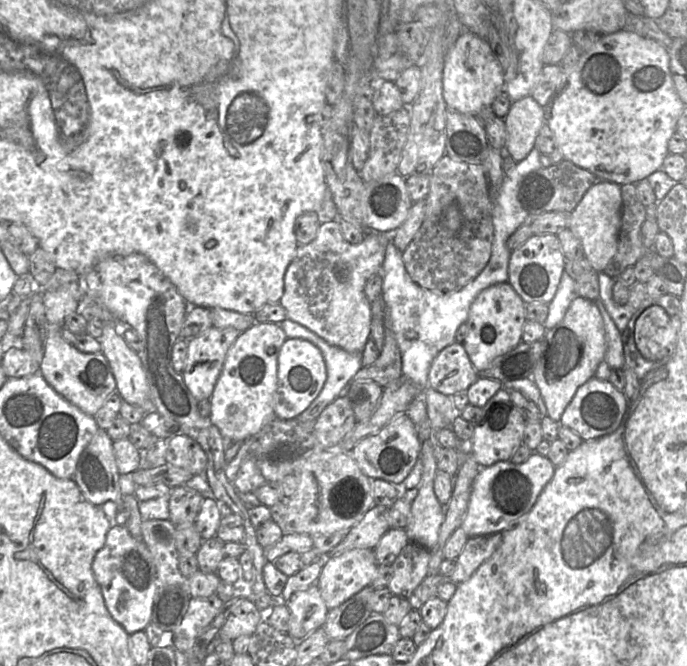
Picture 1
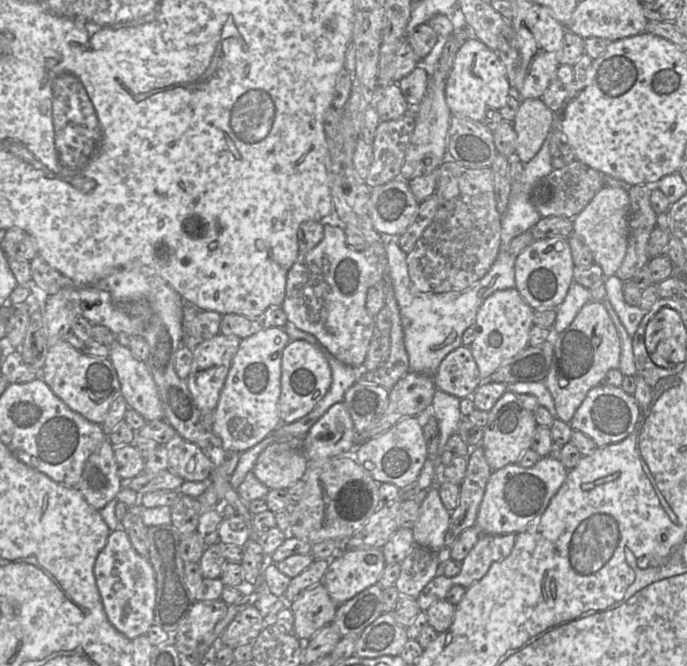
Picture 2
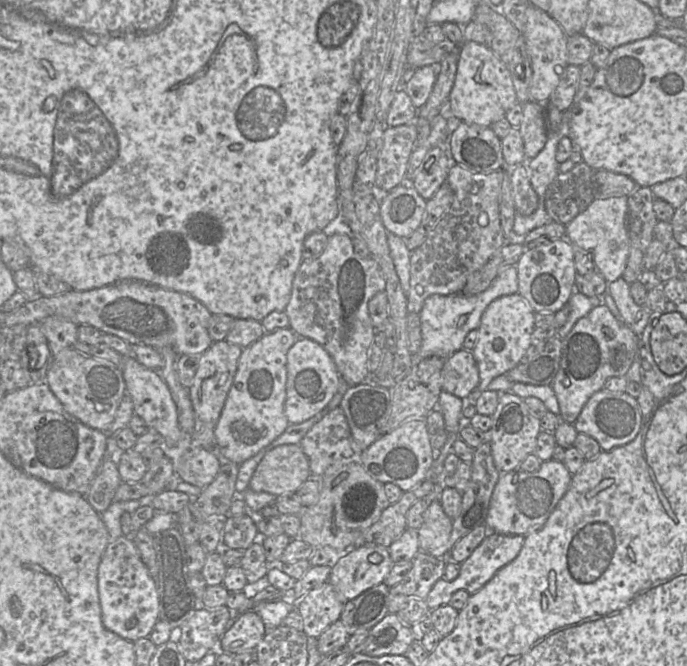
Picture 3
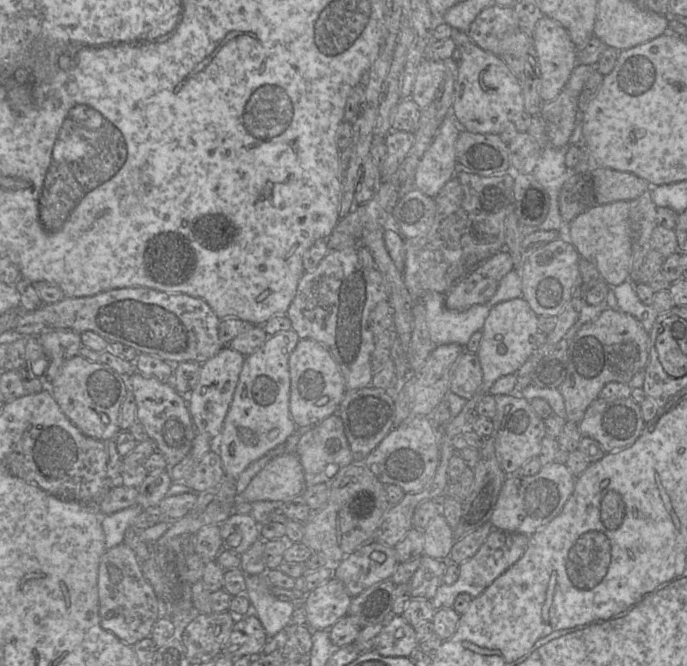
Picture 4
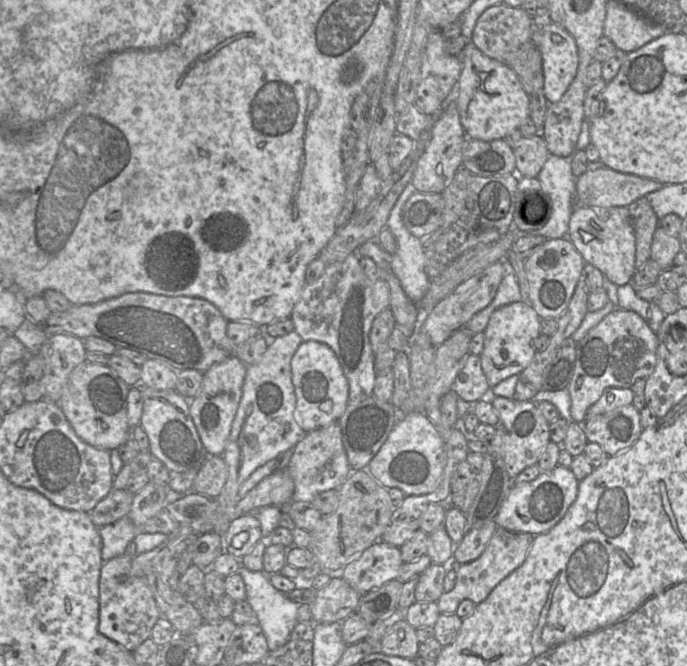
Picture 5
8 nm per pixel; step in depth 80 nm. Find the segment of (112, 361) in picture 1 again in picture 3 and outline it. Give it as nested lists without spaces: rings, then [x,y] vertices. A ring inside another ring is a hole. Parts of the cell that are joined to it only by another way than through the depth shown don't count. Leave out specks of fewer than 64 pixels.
[[[122,356],[119,367],[125,381],[126,393],[134,405],[134,413],[143,419],[149,429],[161,434],[168,447],[175,446],[182,437],[182,431],[178,424],[177,408],[166,383],[156,371],[146,368],[133,356]]]

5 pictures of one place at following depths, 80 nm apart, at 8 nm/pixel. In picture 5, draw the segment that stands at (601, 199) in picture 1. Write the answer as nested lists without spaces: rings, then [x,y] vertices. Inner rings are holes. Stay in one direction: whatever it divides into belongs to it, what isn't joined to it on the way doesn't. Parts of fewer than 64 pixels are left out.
[[[615,206],[603,208],[608,211],[608,218],[599,217],[591,207],[576,207],[569,220],[570,241],[581,254],[583,260],[597,268],[616,286],[632,283],[636,272],[636,240],[628,207]]]

